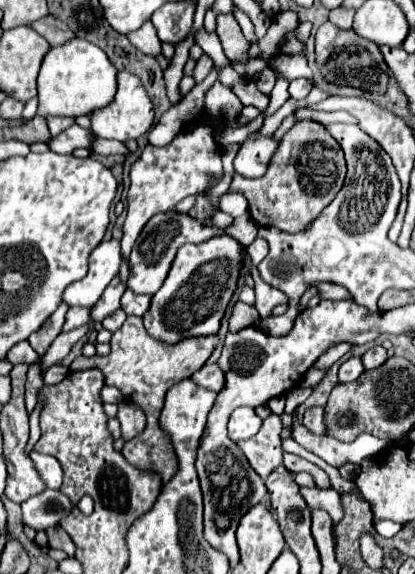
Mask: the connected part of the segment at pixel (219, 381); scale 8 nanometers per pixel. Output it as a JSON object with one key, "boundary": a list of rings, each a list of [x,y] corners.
{"boundary":[[[213,363],[213,365],[203,365],[199,371],[195,371],[195,373],[191,375],[191,379],[193,379],[197,385],[201,385],[201,387],[205,387],[205,389],[211,389],[211,391],[221,391],[223,385],[225,385],[225,375],[223,375],[223,371],[219,369],[217,363]]]}

